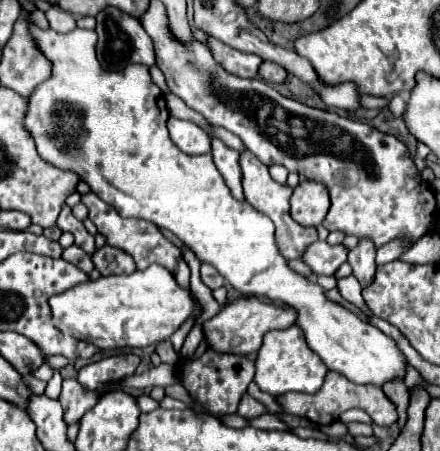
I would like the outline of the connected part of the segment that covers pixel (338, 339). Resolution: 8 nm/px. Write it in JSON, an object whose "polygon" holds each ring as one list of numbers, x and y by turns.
{"polygon":[[30,22,30,34,36,40,36,48,52,62,52,76,30,94,28,110,22,122,28,134,34,138,40,158,60,170,76,172,80,180,84,180,104,202,114,206,120,216,142,218,176,234,202,262,212,264,238,292,246,296,268,296,270,300,280,300,292,306,298,312,296,324,304,330,308,346,330,370,344,374,354,384,374,384,378,388,382,388,386,382,404,378,406,358,396,342,382,330,364,322,352,310,328,300,318,284,308,282,286,266,286,260,280,256,274,242,272,220,246,202,238,202,230,194,212,162,212,154,188,156,182,154,182,150,176,150,166,128,166,100,162,90,152,82,146,66,130,64,118,72,104,70,96,60,94,30,74,28,68,34,58,34,50,28,42,30]]}

